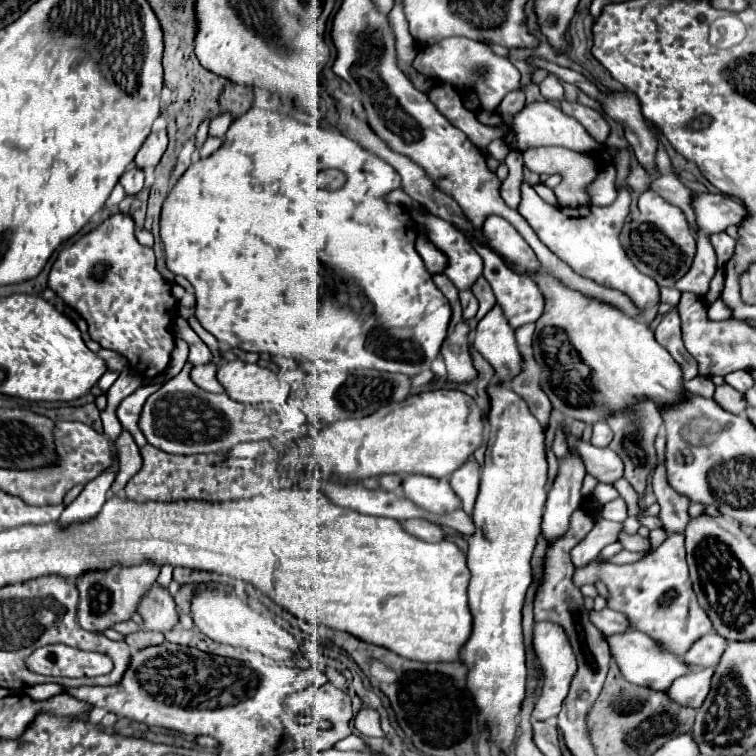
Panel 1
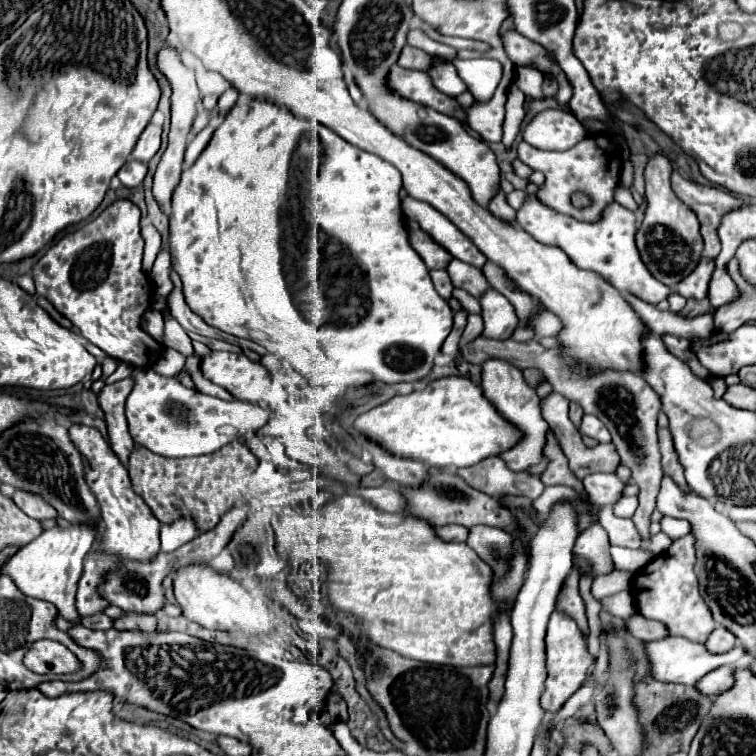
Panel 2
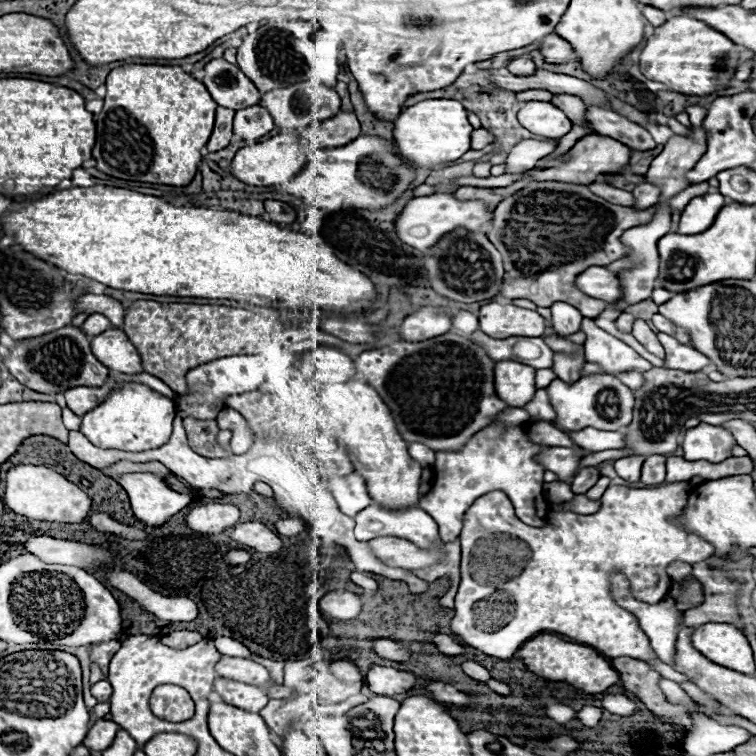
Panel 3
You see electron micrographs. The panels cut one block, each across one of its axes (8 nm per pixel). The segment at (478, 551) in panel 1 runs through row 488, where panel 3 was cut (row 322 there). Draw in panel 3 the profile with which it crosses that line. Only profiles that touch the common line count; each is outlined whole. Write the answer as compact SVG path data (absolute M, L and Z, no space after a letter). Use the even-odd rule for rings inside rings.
M490 302L480 308L480 330L500 340L510 336L538 338L546 330L546 320L534 310Z

